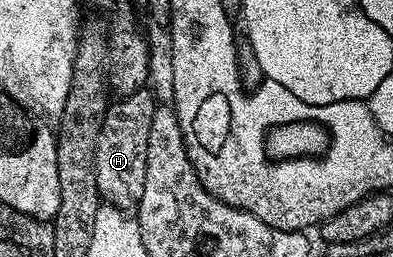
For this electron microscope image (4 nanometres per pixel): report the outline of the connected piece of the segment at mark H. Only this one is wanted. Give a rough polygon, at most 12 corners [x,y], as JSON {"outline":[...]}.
{"outline":[[146,88],[111,105],[98,131],[99,199],[138,212],[150,135]]}

